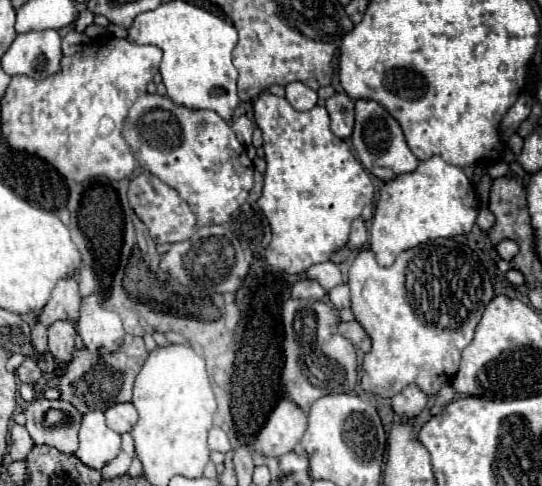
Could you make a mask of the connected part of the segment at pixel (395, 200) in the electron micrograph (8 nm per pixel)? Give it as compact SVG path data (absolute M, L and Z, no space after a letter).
M433 155L431 159L421 161L415 171L397 175L383 183L371 219L369 249L375 251L377 261L383 267L389 267L401 251L419 243L469 233L475 225L477 211L477 195L463 169Z

